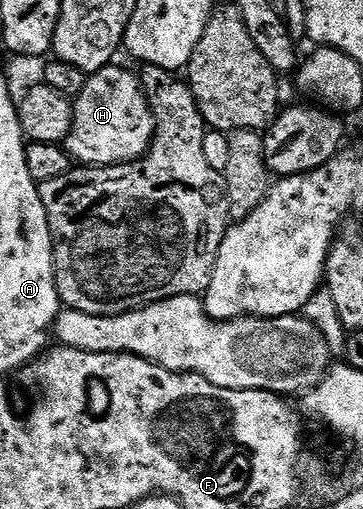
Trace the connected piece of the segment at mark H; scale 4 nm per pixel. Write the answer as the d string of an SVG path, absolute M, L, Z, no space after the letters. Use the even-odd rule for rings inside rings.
M108 66L99 72L90 73L81 94L74 97L75 117L65 141L65 151L72 161L80 165L104 168L110 164L128 164L141 159L151 149L151 139L155 137L155 115L151 113L143 86L134 71L126 72L123 68L115 67Z

